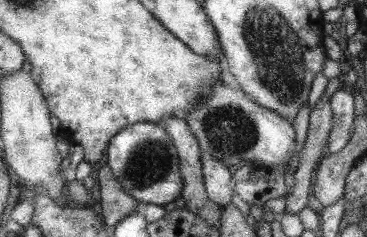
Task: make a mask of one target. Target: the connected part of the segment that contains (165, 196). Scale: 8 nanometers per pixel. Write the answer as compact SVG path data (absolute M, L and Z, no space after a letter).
M149 121L122 128L108 144L107 165L123 187L145 205L164 206L183 195L180 155L167 129Z

